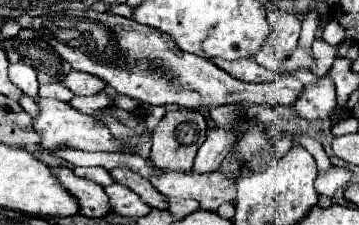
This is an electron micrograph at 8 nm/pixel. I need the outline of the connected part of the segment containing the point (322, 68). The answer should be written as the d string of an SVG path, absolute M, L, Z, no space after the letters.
M315 40L313 42L313 56L315 56L315 60L317 60L317 64L313 66L313 74L317 74L317 76L327 76L327 72L329 72L329 66L333 64L333 58L337 56L337 48L339 46L329 46L327 42L323 42L323 40Z

